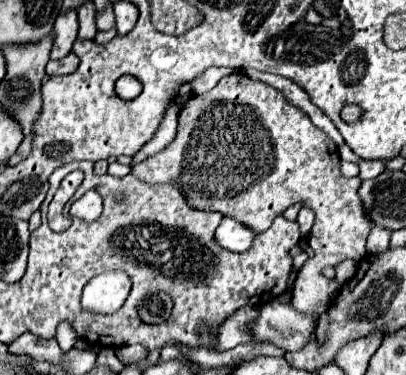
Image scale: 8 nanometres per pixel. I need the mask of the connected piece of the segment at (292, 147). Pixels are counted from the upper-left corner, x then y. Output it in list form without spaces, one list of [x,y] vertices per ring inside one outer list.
[[[244,72],[228,74],[210,92],[192,96],[178,112],[178,130],[174,140],[162,152],[136,164],[132,172],[150,184],[174,184],[188,198],[190,206],[202,198],[202,210],[222,212],[224,216],[246,224],[256,234],[270,228],[274,216],[280,216],[296,202],[310,208],[316,216],[312,232],[308,234],[308,246],[314,256],[300,268],[294,282],[292,304],[298,312],[324,314],[332,298],[340,292],[338,284],[322,276],[324,266],[334,266],[348,258],[362,260],[366,256],[366,238],[374,222],[366,216],[358,198],[360,180],[342,176],[336,144],[320,128],[316,128],[304,112],[290,106],[276,88],[260,80],[252,80]]]

